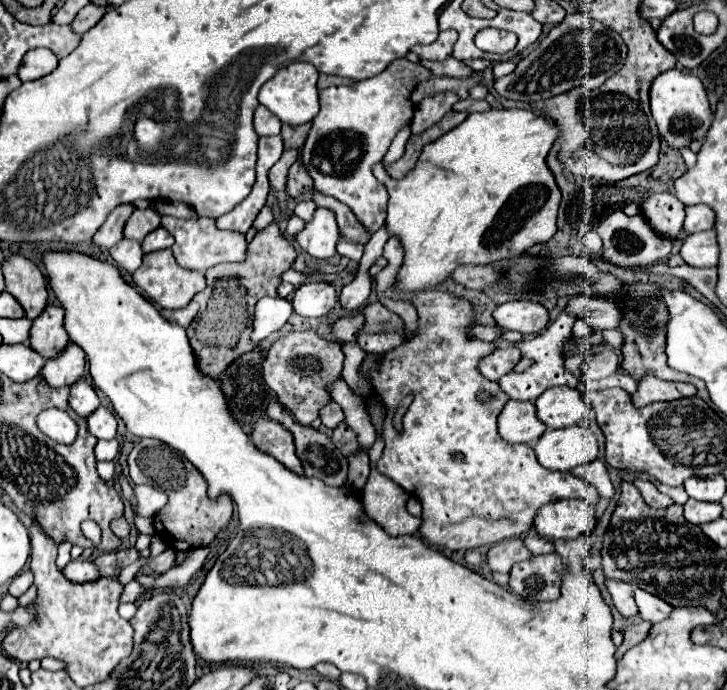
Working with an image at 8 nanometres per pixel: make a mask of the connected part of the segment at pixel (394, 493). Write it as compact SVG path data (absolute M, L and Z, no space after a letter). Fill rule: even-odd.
M374 466L370 470L370 476L362 488L362 504L366 514L378 522L390 536L402 536L402 534L418 534L420 528L420 518L414 518L406 512L406 492L402 492L402 488L398 488L392 480L386 480L386 476L382 476L380 472L374 472Z

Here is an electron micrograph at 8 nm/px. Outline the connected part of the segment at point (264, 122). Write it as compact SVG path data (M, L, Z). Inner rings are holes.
M258 106L254 112L254 130L258 136L274 136L280 134L282 122L264 106Z

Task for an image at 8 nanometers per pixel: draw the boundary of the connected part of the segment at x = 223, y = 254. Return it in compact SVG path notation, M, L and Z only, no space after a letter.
M162 216L162 228L166 228L174 236L176 242L172 246L172 252L176 256L176 262L182 268L206 272L208 268L222 264L222 262L242 262L242 260L246 260L246 250L248 250L246 236L240 234L240 232L218 230L216 222L212 218L180 220L180 218L174 218L174 216Z

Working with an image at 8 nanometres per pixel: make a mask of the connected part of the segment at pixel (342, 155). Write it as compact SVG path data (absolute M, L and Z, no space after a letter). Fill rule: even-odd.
M402 58L364 82L330 86L322 90L320 112L312 120L312 128L300 152L302 164L314 180L314 188L348 204L358 220L362 220L374 234L386 220L388 192L386 186L372 174L372 166L384 158L398 130L412 122L422 98L442 92L456 92L464 100L468 98L470 88L478 84L482 84L480 72L472 72L468 78L434 76L428 68Z

